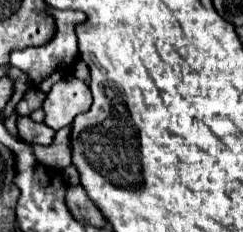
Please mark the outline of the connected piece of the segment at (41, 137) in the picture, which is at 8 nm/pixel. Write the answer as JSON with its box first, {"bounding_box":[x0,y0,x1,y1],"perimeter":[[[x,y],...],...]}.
{"bounding_box":[17,117,55,145],"perimeter":[[[19,117],[17,119],[17,131],[19,137],[31,145],[51,145],[55,131],[47,127],[45,123],[35,123],[29,117]]]}

